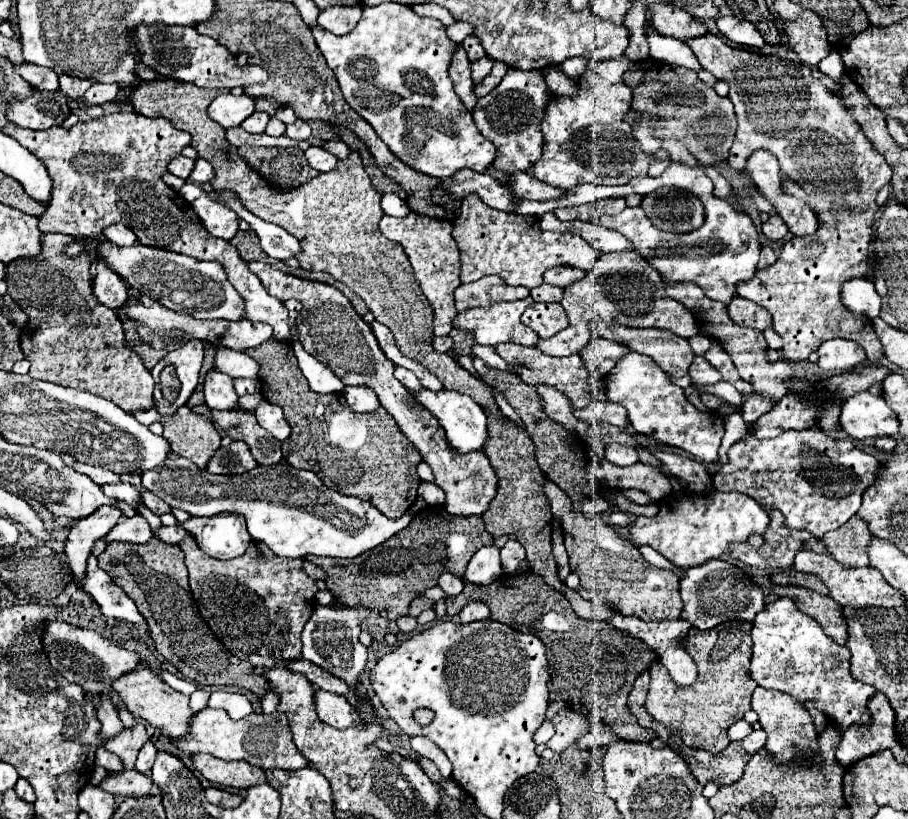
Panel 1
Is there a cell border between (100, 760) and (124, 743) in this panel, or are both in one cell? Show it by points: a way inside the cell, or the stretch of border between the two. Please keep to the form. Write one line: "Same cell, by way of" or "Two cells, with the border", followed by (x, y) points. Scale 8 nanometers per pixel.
Two cells, with the border (104, 743), (105, 748), (108, 751), (111, 751), (112, 754), (117, 755), (120, 758), (124, 771)

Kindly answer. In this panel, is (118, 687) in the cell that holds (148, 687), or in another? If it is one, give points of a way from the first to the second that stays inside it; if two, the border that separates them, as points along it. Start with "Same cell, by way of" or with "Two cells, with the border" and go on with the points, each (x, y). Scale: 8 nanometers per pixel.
Same cell, by way of (133, 689)

